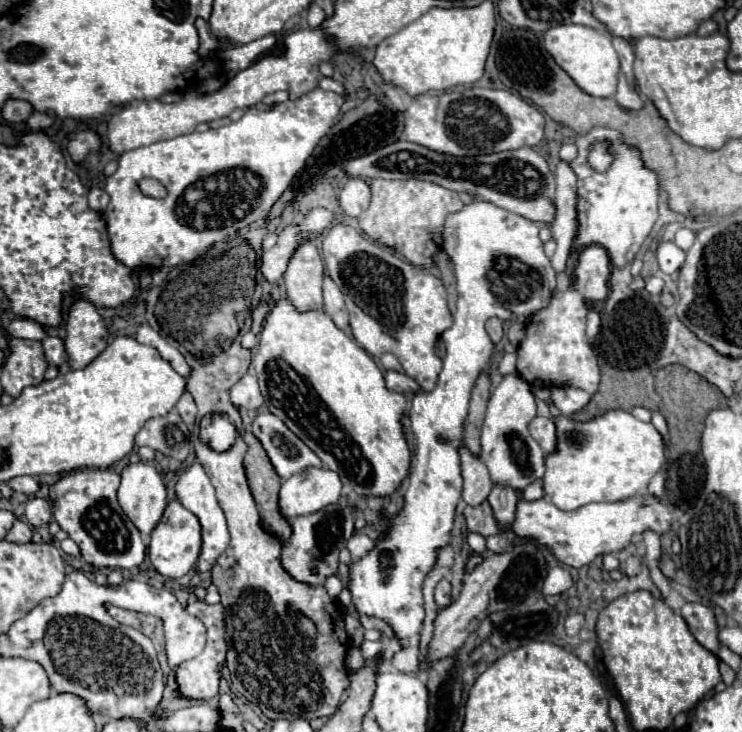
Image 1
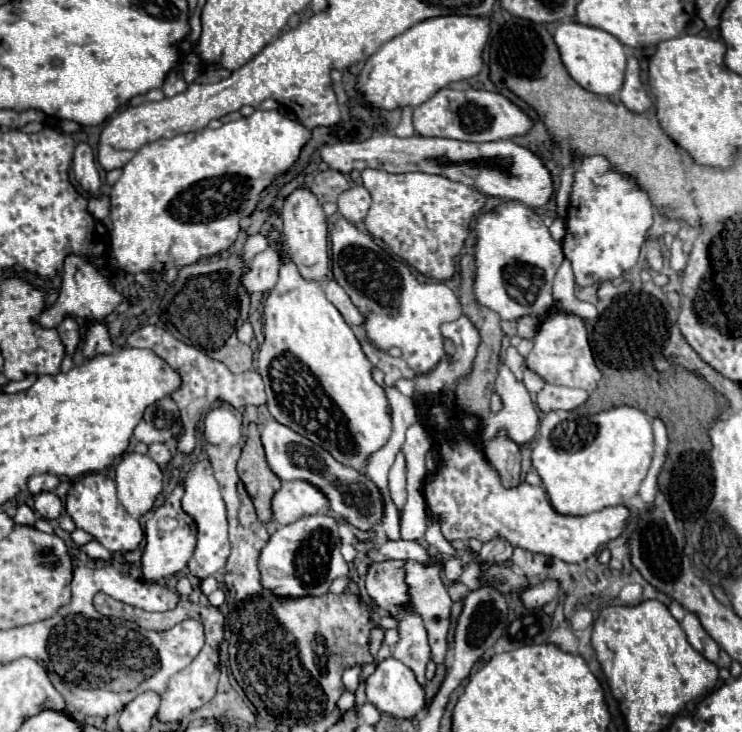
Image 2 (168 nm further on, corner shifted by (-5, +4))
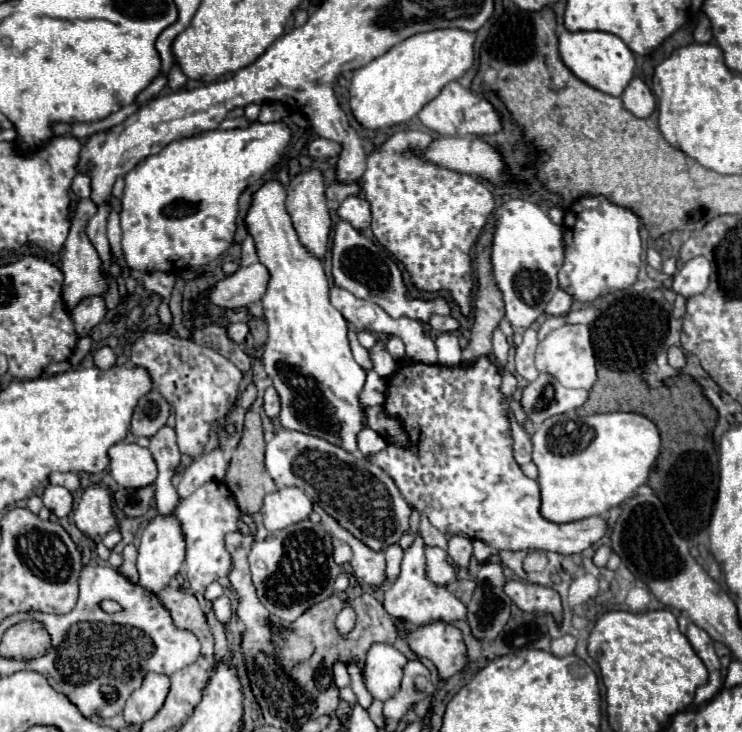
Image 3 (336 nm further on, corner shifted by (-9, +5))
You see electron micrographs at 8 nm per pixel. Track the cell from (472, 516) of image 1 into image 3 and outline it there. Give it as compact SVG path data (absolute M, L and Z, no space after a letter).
M488 358L456 368L400 362L398 372L388 380L384 408L388 416L402 420L410 444L406 448L388 444L386 450L370 456L370 460L396 482L406 502L424 512L440 532L484 540L494 550L548 550L562 556L584 552L608 532L604 516L556 524L540 514L540 486L536 480L524 476L514 462L512 438L504 416L504 396L500 396L500 372Z

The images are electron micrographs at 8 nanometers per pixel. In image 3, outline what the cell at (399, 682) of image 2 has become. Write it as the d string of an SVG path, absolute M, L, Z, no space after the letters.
M372 644L366 656L364 682L376 700L386 702L400 690L402 668L406 662L406 656L400 654L394 646Z

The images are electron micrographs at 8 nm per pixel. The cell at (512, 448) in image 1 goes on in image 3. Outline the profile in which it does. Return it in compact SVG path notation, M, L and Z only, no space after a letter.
M500 328L494 332L494 356L496 356L496 360L502 364L502 366L506 366L508 364L508 350L510 350L510 346L508 346L508 342L506 342L506 336L500 332Z

